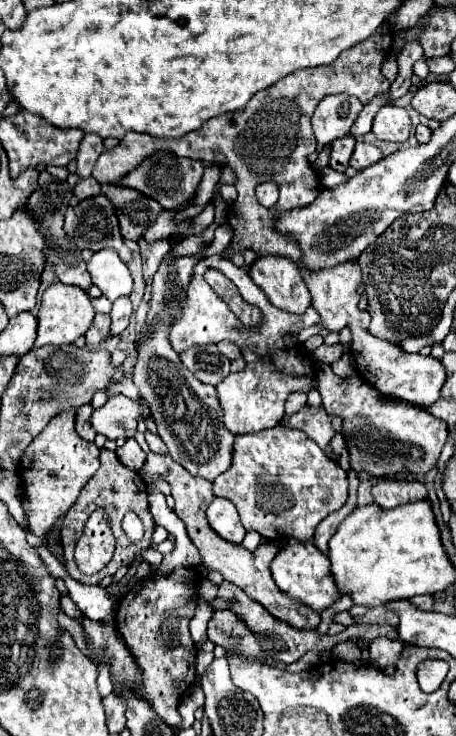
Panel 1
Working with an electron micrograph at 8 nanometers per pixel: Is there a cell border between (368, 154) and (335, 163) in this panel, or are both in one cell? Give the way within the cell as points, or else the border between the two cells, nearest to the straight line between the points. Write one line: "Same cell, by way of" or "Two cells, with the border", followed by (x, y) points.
Two cells, with the border (349, 166), (349, 161), (351, 160), (351, 155), (353, 154), (357, 139)

